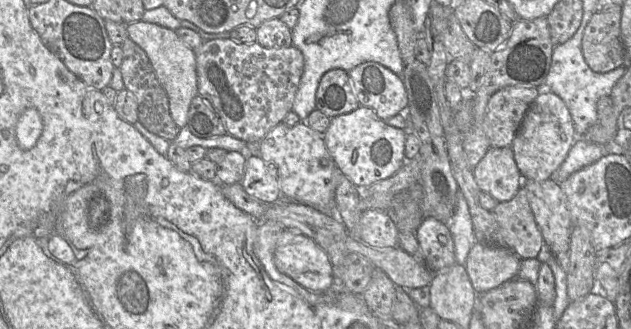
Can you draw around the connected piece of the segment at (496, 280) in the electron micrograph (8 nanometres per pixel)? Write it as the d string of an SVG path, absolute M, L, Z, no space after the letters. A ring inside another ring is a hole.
M476 242L464 266L479 295L516 278L520 264L521 259L509 248Z

